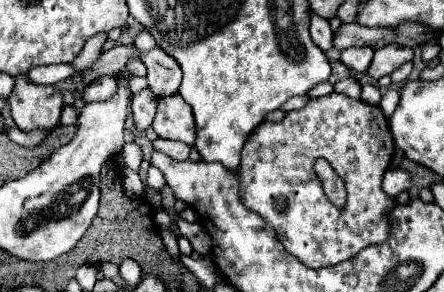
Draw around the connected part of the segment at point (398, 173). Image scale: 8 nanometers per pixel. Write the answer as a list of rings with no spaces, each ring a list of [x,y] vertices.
[[[400,166],[394,170],[388,170],[384,176],[384,192],[388,192],[388,196],[398,196],[400,192],[408,192],[412,188],[412,176],[408,170],[402,170]]]

